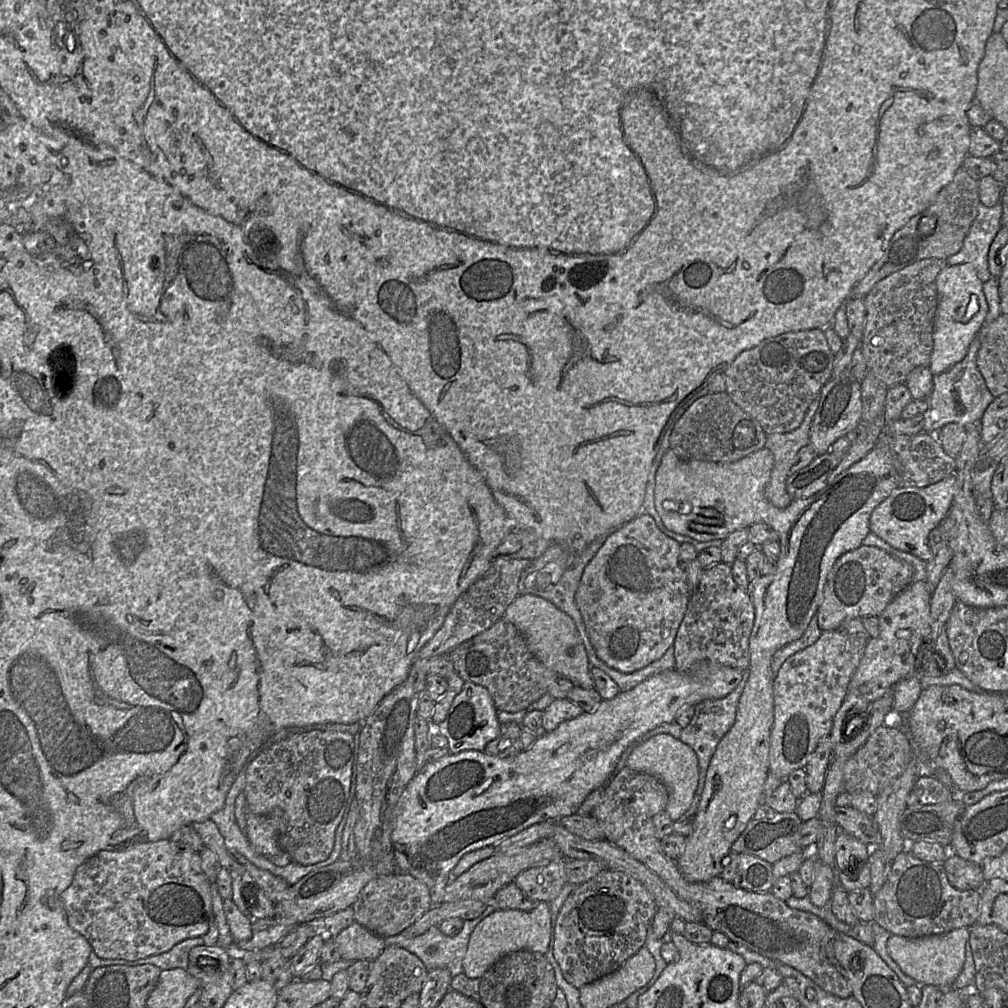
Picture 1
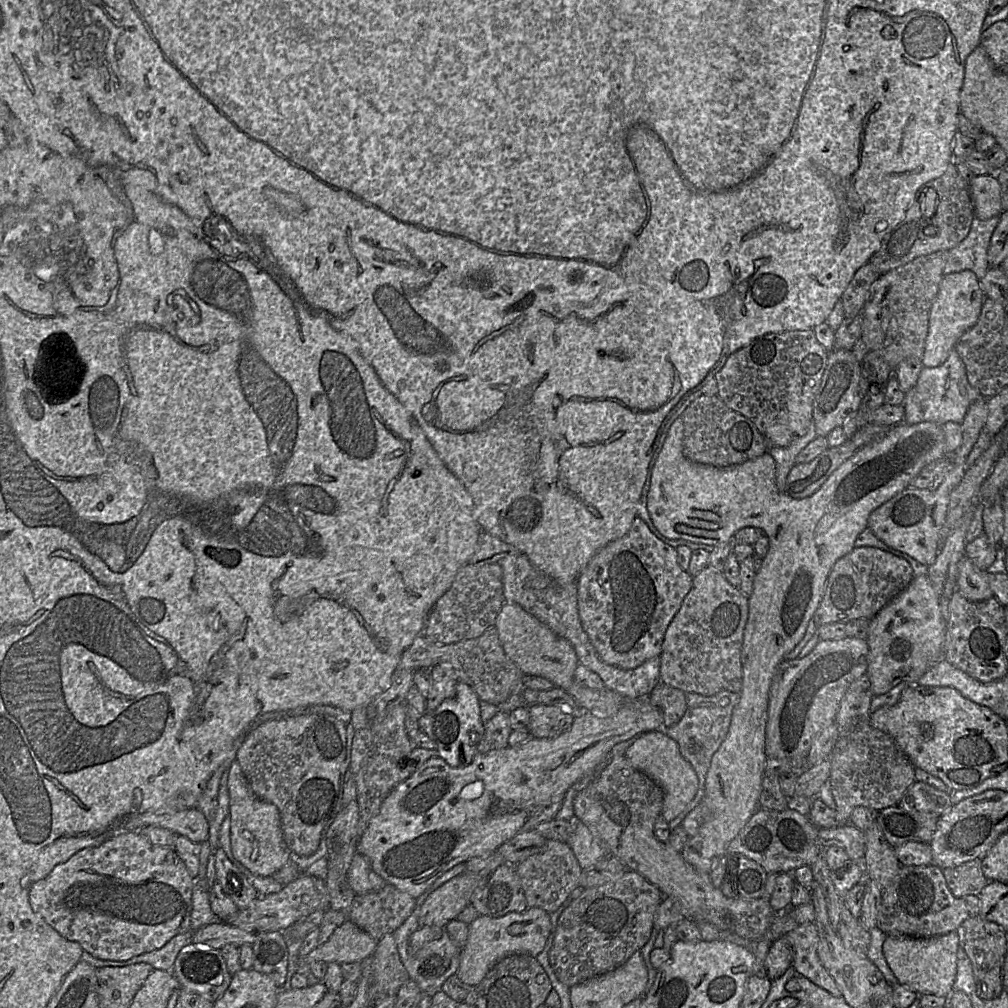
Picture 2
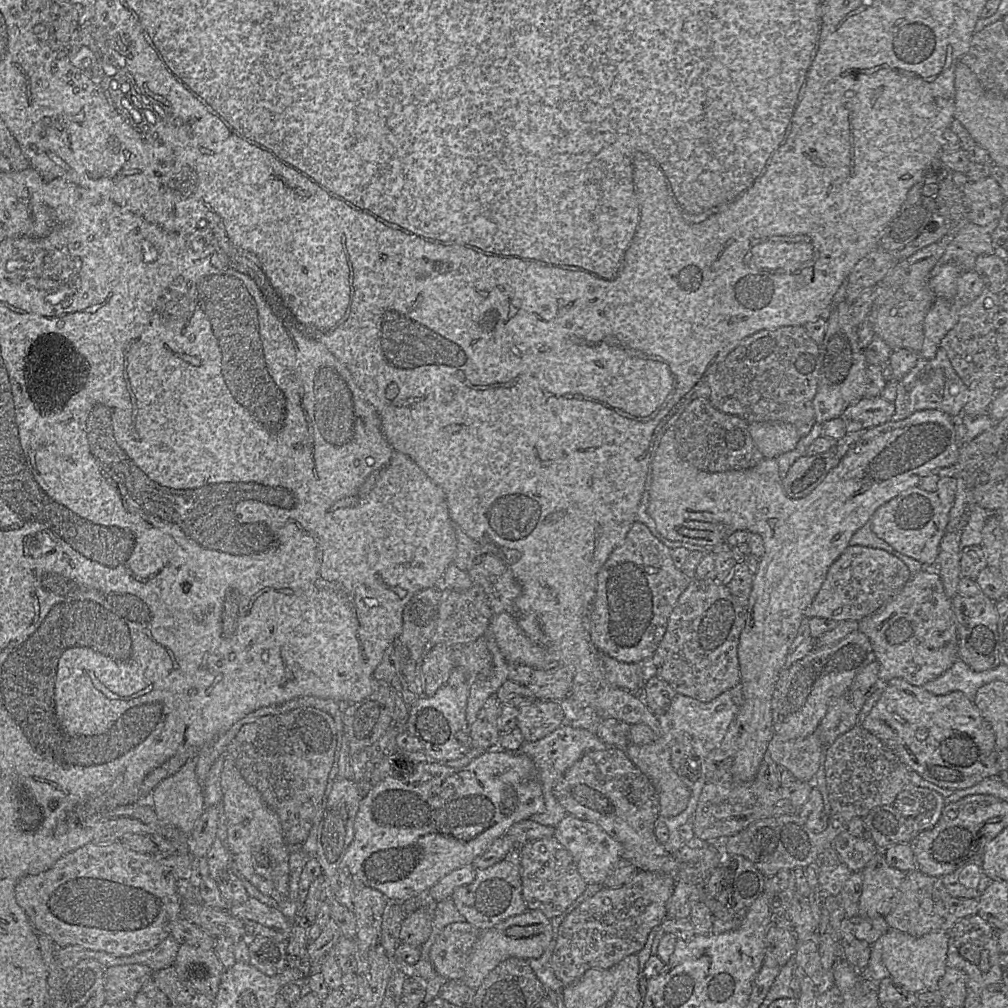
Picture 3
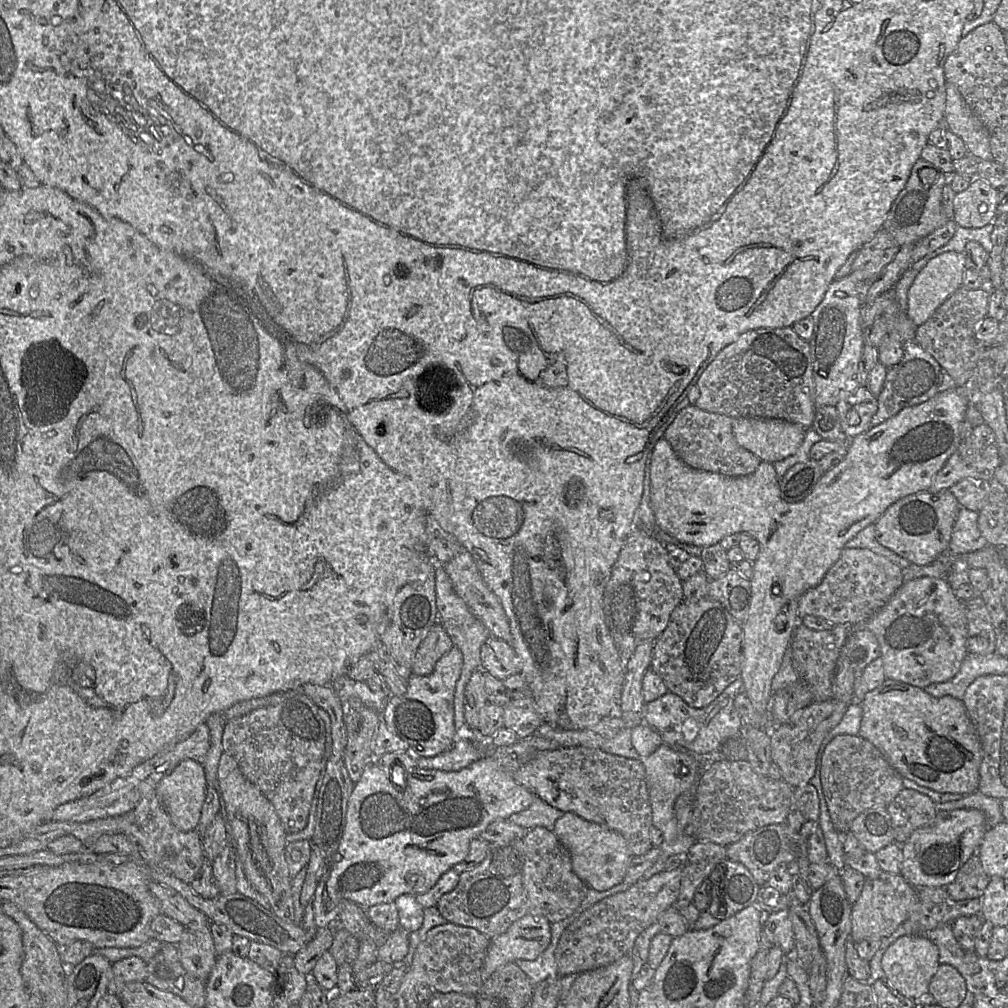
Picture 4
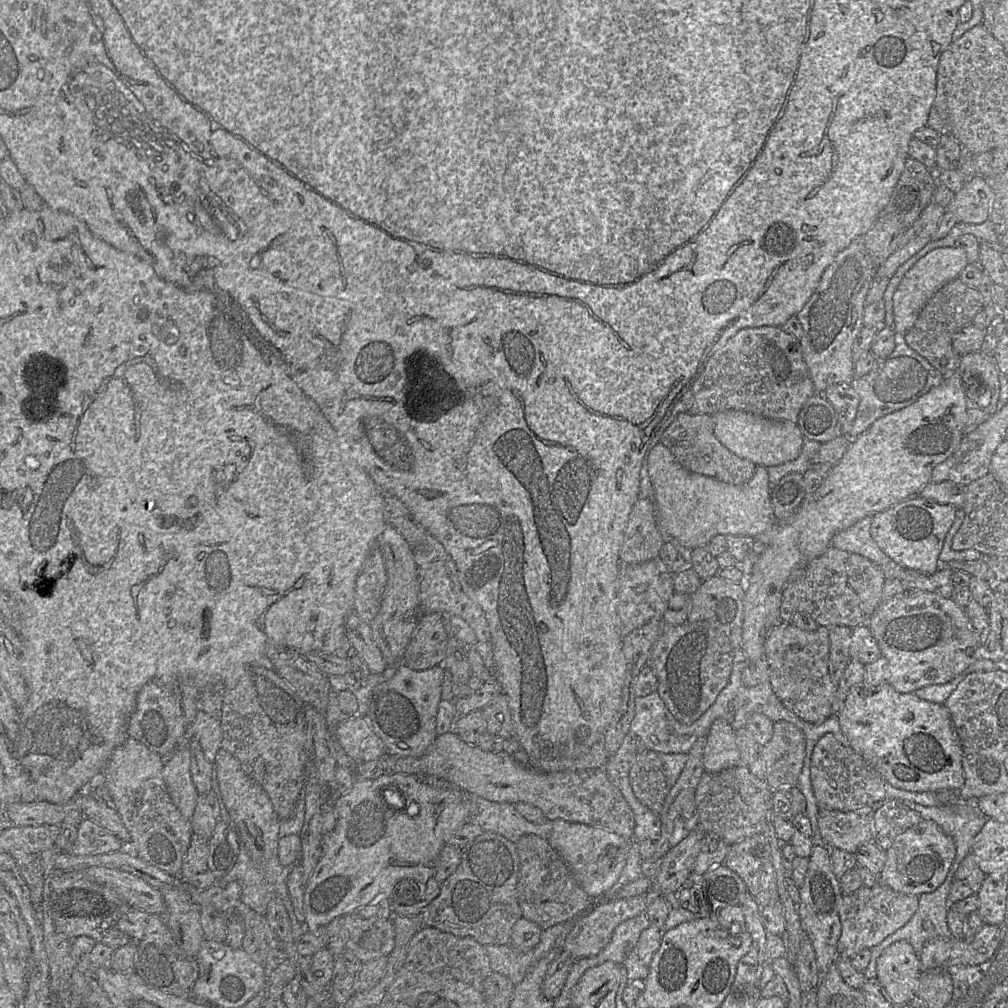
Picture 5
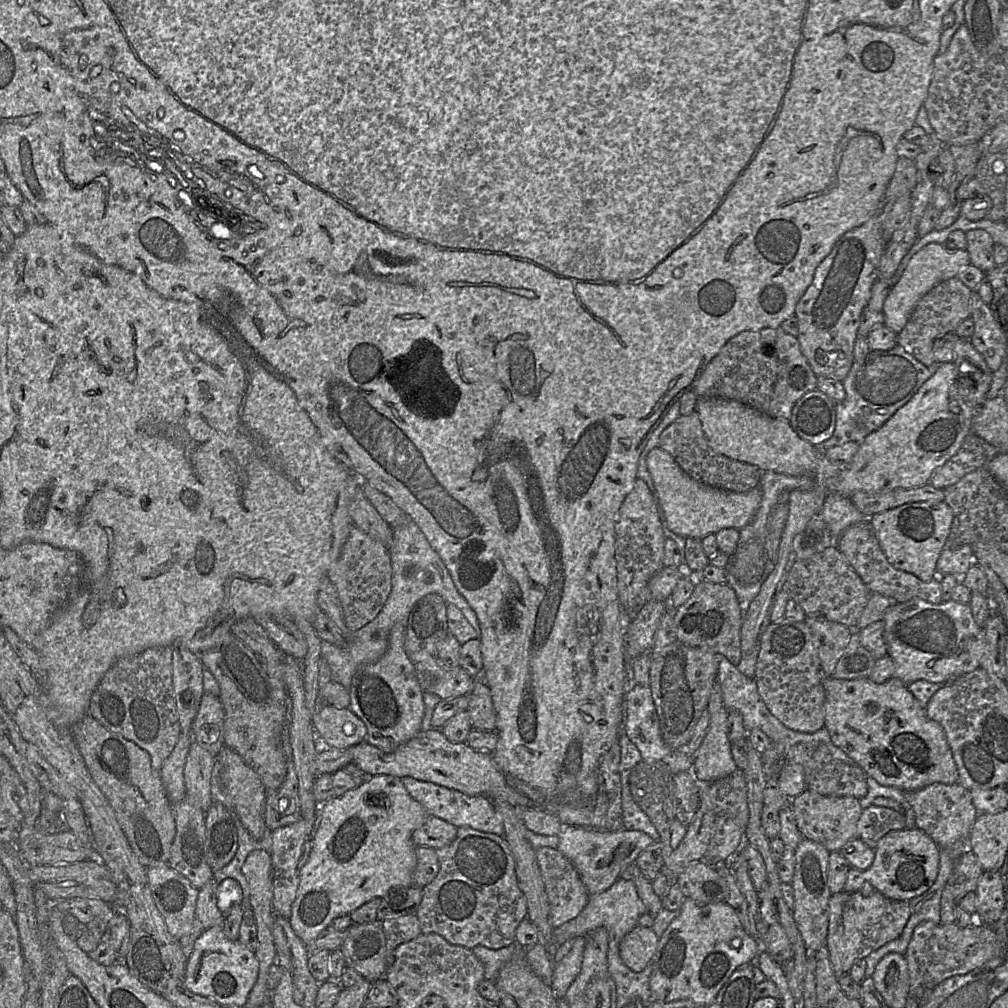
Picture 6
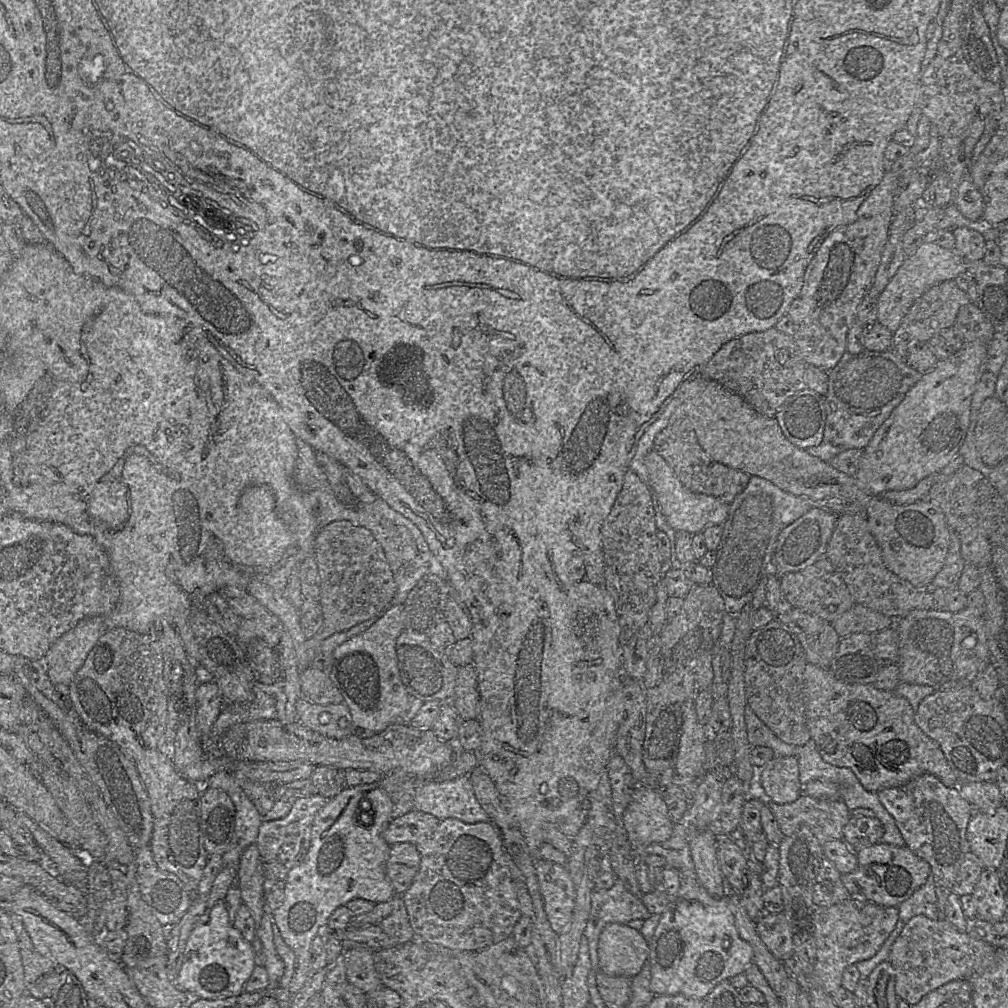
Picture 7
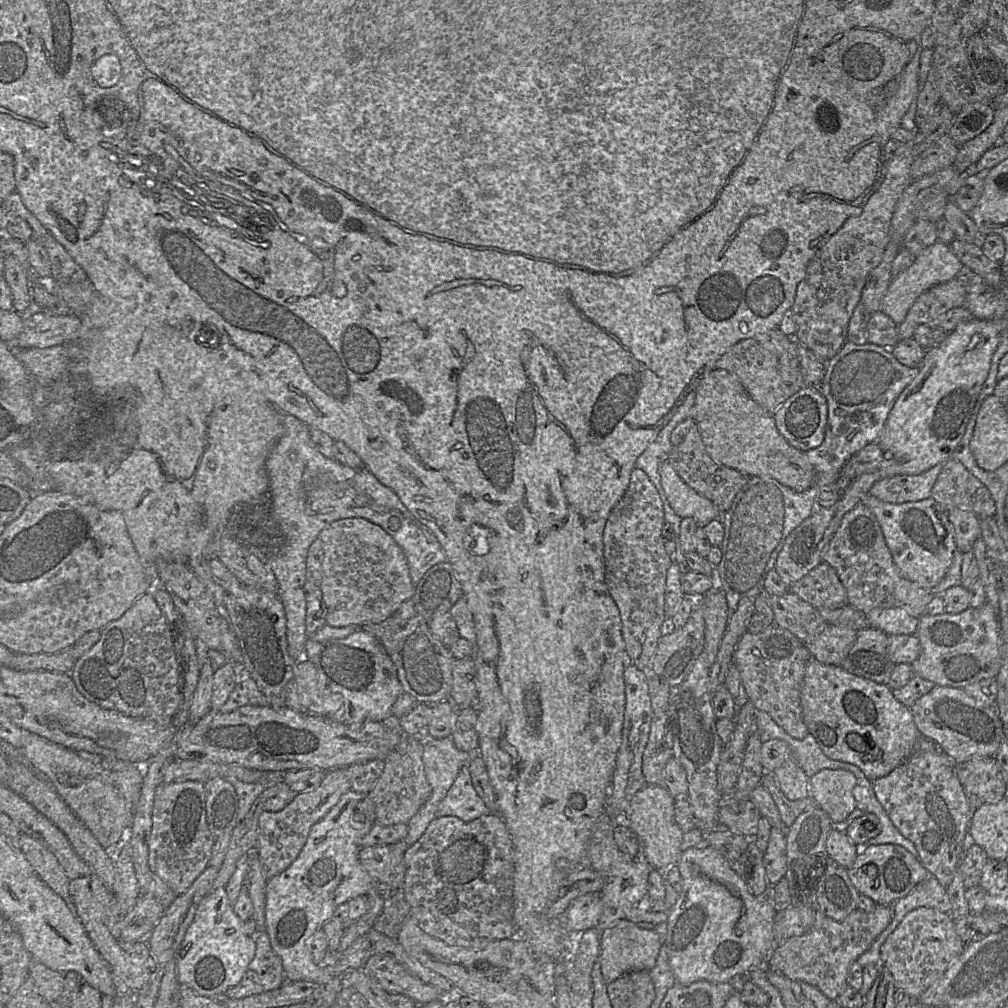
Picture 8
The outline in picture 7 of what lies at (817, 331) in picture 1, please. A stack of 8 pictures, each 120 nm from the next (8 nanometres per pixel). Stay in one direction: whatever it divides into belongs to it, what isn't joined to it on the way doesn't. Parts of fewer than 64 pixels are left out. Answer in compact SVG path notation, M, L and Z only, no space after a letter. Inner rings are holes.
M773 327L727 342L710 359L700 376L716 381L738 394L766 417L775 417L788 398L807 388L804 381L806 365L793 337Z

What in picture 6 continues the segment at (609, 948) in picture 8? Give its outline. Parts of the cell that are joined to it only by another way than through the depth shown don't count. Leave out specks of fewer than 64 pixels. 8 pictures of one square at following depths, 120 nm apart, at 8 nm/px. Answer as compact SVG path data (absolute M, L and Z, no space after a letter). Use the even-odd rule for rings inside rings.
M636 926L621 940L620 958L633 972L641 972L652 962L658 941L651 927Z

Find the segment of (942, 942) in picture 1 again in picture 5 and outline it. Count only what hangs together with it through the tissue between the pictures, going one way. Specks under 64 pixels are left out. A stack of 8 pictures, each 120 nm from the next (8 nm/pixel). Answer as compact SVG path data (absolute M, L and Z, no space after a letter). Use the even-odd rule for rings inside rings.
M907 941L894 942L879 956L876 973L893 1002L908 1004L919 988L922 974L919 956Z

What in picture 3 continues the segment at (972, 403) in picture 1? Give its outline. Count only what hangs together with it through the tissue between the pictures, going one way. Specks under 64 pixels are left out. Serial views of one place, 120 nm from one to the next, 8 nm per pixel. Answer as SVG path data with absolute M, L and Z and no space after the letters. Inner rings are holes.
M939 348L933 359L919 357L916 365L897 381L897 394L894 400L895 412L891 421L907 418L916 411L936 409L945 412L955 420L963 414L965 404L969 399L970 389L957 375L946 351Z

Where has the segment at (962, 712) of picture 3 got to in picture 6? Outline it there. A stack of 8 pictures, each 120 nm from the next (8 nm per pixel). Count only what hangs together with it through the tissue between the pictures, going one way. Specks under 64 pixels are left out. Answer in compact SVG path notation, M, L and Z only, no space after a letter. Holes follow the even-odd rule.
M824 676L825 724L834 746L841 749L859 765L868 777L882 786L903 791L916 791L933 783L952 785L958 782L959 774L943 727L930 719L925 707L908 690L907 685L896 677L882 684L869 678L853 680Z

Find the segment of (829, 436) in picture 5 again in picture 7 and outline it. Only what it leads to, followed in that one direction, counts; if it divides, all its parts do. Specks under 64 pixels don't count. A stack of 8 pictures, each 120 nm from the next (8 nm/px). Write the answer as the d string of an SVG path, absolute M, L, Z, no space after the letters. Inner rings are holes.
M806 388L788 398L774 418L795 446L804 450L818 446L823 440L826 423L824 397Z

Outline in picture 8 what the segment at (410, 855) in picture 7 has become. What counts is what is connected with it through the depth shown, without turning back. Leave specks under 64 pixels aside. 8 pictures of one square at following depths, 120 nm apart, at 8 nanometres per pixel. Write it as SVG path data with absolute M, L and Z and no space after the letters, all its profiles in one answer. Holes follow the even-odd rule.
M404 841L379 846L365 846L359 851L359 861L367 873L377 881L377 890L388 898L395 891L403 891L406 865L404 854L409 847Z

